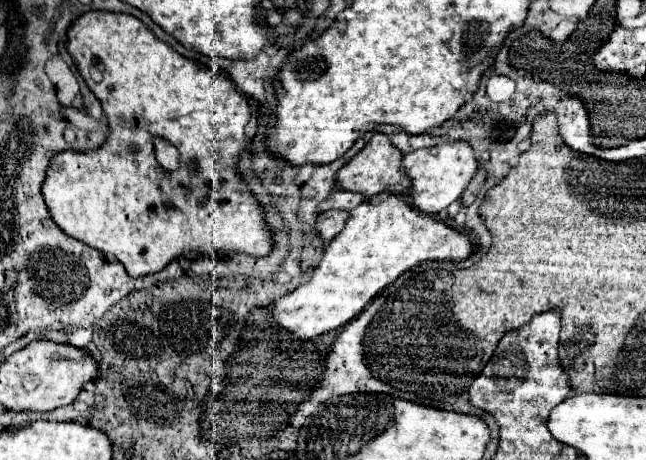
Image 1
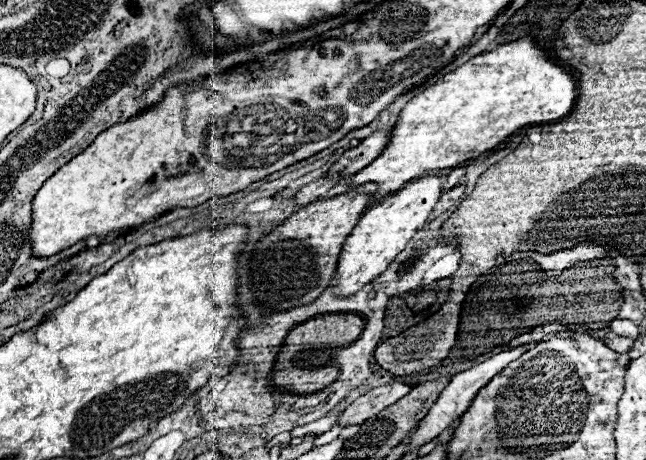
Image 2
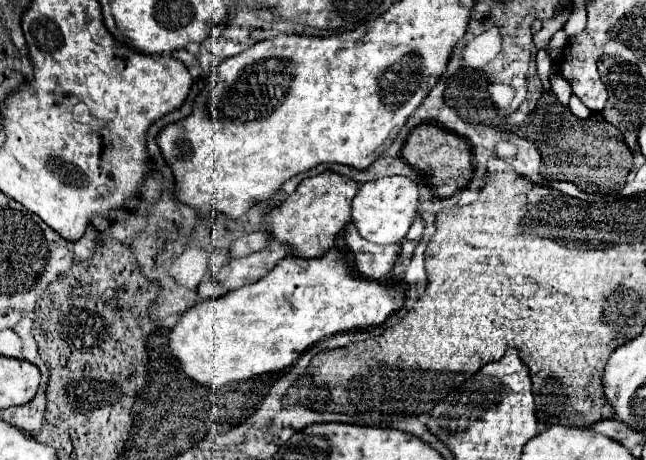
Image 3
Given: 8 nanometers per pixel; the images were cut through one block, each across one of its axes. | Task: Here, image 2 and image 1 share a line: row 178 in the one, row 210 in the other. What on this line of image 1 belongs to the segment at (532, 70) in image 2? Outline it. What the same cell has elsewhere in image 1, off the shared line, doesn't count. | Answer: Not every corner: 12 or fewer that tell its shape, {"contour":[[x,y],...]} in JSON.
{"contour":[[378,194],[348,212],[310,282],[274,300],[310,340],[356,318],[426,260],[466,260],[462,232]]}

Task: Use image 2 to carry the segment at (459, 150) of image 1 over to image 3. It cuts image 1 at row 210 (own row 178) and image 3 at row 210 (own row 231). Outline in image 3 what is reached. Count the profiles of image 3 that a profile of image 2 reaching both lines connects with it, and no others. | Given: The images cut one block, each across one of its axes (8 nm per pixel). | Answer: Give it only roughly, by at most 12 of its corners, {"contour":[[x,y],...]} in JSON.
{"contour":[[406,176],[360,186],[352,220],[374,244],[402,242],[420,186]]}

